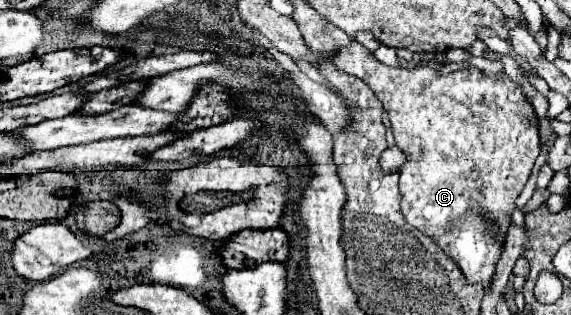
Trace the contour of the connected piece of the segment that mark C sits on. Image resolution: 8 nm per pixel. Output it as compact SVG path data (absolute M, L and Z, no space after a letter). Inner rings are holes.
M358 42L340 50L334 64L346 74L364 80L388 112L396 146L408 156L408 162L400 168L400 212L406 222L430 236L454 258L468 282L482 282L484 290L488 290L498 254L502 252L502 242L510 228L514 200L528 182L540 154L538 118L522 86L508 76L486 76L478 68L462 68L450 74L438 74L436 68L430 66L416 66L412 70L400 66L390 68L378 62L376 56Z

